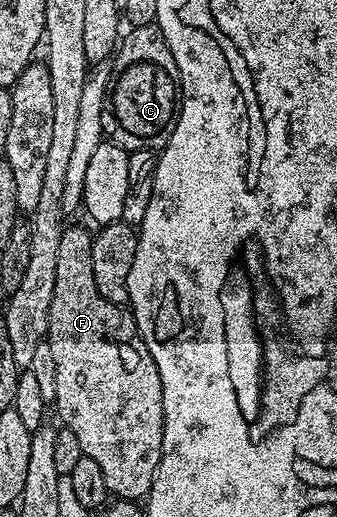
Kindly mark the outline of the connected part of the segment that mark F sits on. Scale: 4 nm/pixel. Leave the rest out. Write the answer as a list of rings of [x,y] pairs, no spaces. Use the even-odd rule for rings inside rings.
[[[66,226],[59,237],[59,258],[55,264],[55,293],[51,297],[51,313],[49,314],[49,334],[47,342],[51,349],[51,357],[55,360],[55,408],[57,415],[62,419],[64,430],[75,433],[79,441],[79,449],[82,455],[91,457],[91,461],[99,464],[99,470],[103,472],[107,480],[107,489],[110,496],[121,501],[141,501],[148,496],[153,478],[157,472],[157,466],[161,460],[161,446],[163,445],[163,385],[159,381],[159,369],[147,349],[147,345],[141,339],[137,331],[137,323],[133,320],[132,310],[126,309],[120,303],[112,303],[95,289],[95,273],[91,269],[91,245],[93,235],[85,227]]]

